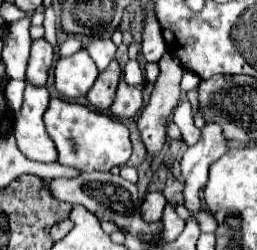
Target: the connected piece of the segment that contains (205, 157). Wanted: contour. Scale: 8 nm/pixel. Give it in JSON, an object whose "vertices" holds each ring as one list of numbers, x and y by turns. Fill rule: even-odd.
{"vertices":[[204,125,202,139,194,147,188,147,180,161,184,177,184,205,192,215,198,215,202,211,202,201,198,193,208,183,210,165,218,161,220,155,226,153,224,141,226,139,218,125]]}

